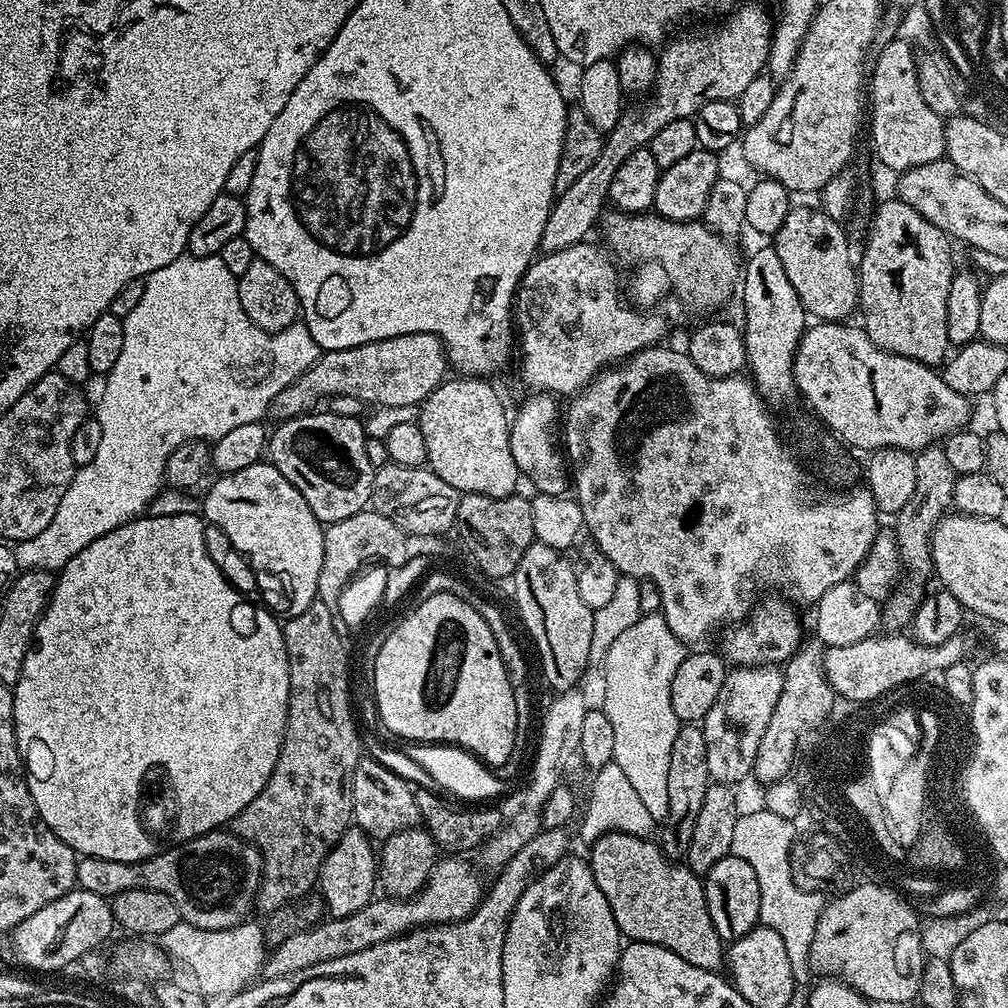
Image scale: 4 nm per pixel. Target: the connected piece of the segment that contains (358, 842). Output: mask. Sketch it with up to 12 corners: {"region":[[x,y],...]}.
{"region":[[350,826],[326,854],[318,894],[329,917],[378,892],[378,852]]}

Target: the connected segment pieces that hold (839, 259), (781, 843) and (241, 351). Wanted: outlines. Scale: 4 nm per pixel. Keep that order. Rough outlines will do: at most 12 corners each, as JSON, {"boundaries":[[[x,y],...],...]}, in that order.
{"boundaries":[[[794,206],[774,247],[805,313],[844,322],[860,299],[845,225]],[[740,816],[731,855],[758,877],[760,924],[782,937],[798,986],[826,903],[794,882],[793,821]],[[219,254],[147,276],[102,443],[17,569],[145,515],[182,442],[261,423],[322,350]]]}

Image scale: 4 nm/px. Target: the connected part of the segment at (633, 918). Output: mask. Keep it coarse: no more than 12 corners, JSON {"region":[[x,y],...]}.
{"region":[[652,838],[591,841],[621,937],[720,972],[704,882]]}

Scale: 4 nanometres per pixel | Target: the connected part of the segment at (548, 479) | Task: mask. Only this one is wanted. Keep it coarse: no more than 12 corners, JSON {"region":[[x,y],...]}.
{"region":[[532,394],[510,420],[510,454],[542,494],[563,496],[570,468],[557,397]]}

